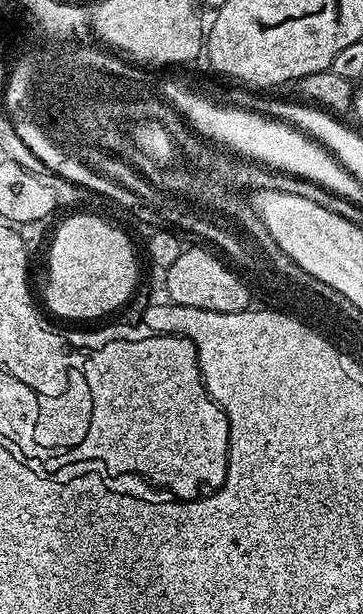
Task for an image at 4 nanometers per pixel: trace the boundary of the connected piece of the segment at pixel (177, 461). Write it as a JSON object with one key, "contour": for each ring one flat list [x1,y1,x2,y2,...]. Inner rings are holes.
{"contour":[[158,337,155,341,141,341,135,345,130,345,130,349,126,349,126,345,110,345,110,349,102,349,102,353,94,353,94,357,90,357,90,367,92,367,92,377,96,377,96,381,100,381,100,389,110,389,110,403,112,403,112,419,114,419,114,435,112,439,118,439,118,445,112,443,112,449,118,447,122,459,120,461,110,461,110,467,106,461,102,461,102,467,98,465,92,471,93,477,98,477,104,483,108,483,110,488,119,491,132,489,134,487,134,471,132,465,136,465,138,469,144,469,144,477,140,477,140,485,146,485,140,489,146,497,149,496,150,489,154,487,160,488,158,495,159,505,202,505,202,501,210,498,210,489,218,489,218,485,223,485,222,477,226,477,226,445,230,442,230,432,228,431,228,419,224,415,224,411,216,404,202,385,202,380,196,375,198,368,194,366,194,349,190,345,190,341,181,341,179,337]]}

